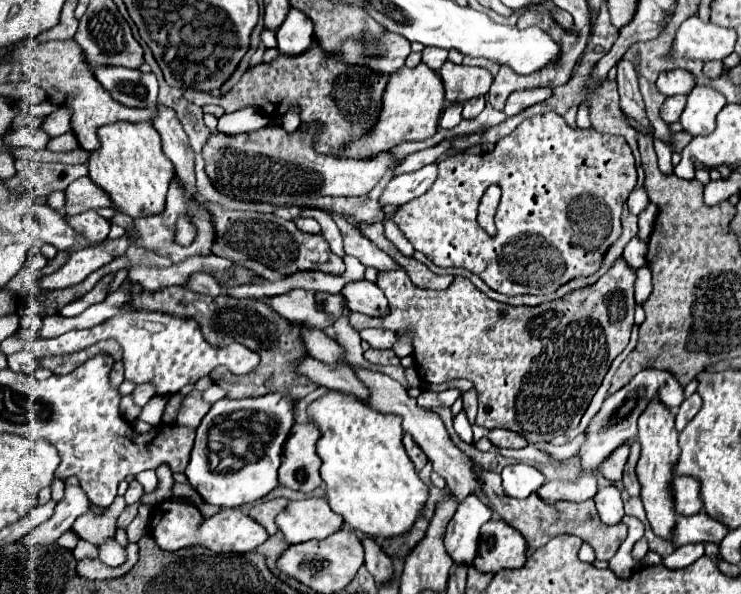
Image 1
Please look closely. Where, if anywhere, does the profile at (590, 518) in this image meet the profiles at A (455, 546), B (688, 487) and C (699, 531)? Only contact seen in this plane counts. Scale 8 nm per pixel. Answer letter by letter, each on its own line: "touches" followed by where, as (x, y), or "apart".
A: touches (492, 511)
B: apart
C: apart

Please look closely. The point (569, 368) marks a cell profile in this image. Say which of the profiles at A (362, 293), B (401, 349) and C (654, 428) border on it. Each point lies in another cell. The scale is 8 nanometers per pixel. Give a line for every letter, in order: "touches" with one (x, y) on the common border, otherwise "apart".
A: touches (375, 315)
B: touches (410, 340)
C: apart

